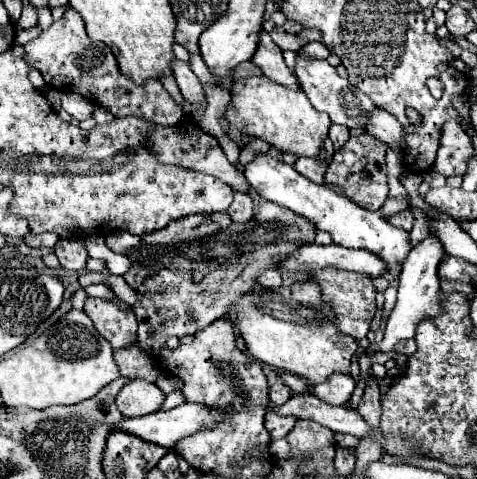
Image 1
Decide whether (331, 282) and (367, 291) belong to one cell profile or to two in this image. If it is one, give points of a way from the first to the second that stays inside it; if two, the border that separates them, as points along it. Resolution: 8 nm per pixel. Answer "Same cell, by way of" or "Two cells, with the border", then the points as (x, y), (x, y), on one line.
Same cell, by way of (334, 285), (358, 304), (370, 300)

